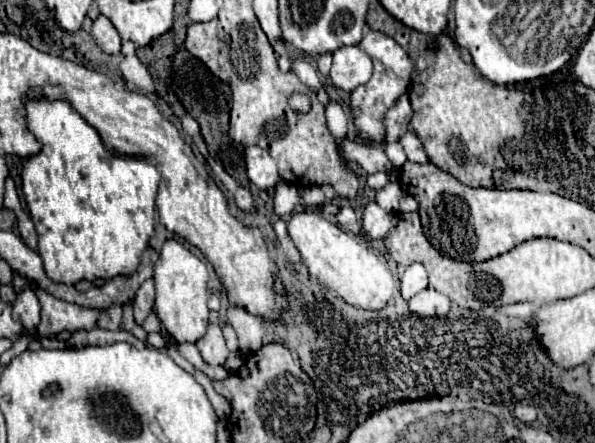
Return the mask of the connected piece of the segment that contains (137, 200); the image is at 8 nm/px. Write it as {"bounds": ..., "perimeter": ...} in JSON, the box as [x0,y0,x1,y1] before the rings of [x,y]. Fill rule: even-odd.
{"bounds":[22,100,160,284],"perimeter":[[[26,100],[26,112],[28,112],[28,128],[30,132],[42,142],[42,150],[28,158],[28,162],[24,164],[24,170],[22,170],[22,192],[24,192],[24,198],[26,198],[26,204],[28,204],[28,210],[30,210],[30,218],[36,226],[36,234],[38,234],[38,252],[44,260],[44,270],[48,274],[50,280],[54,282],[62,282],[62,284],[76,284],[80,280],[88,280],[88,282],[94,282],[98,278],[102,280],[108,280],[108,278],[114,278],[114,276],[120,276],[120,274],[134,274],[138,270],[138,264],[140,264],[140,254],[148,248],[148,242],[150,238],[154,236],[154,210],[156,210],[156,192],[158,192],[158,184],[160,184],[160,172],[156,170],[156,166],[152,166],[150,162],[146,160],[140,160],[140,158],[122,158],[122,156],[114,156],[110,154],[104,146],[102,146],[102,140],[98,136],[98,132],[76,112],[72,110],[72,106],[68,102],[28,102]]]}

